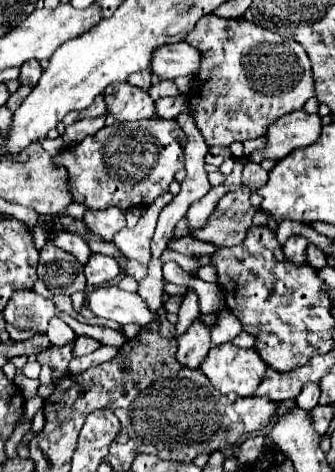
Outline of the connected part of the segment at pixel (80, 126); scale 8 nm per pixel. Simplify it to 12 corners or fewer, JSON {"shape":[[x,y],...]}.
{"shape":[[83,118],[65,128],[65,144],[81,142],[105,126],[105,118]]}

